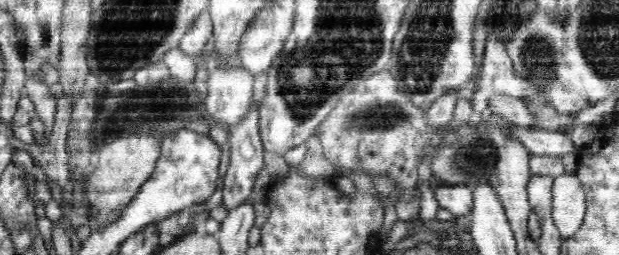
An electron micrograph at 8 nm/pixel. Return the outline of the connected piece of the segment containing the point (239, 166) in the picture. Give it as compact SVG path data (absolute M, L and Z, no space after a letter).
M250 105L248 112L235 125L229 124L230 165L224 180L223 206L228 212L240 207L249 199L256 178L264 166L263 144L259 133L259 107Z

